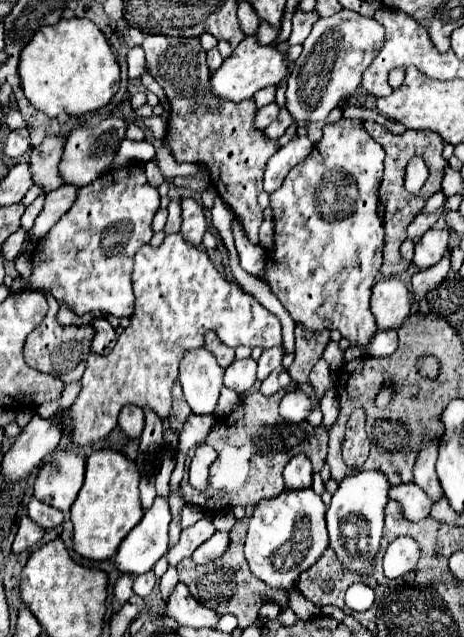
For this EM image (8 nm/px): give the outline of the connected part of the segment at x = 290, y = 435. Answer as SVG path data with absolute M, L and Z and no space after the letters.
M297 383L287 385L273 397L257 393L241 395L239 405L225 417L215 419L205 443L217 451L217 461L211 465L209 489L217 495L227 493L227 509L249 507L257 499L271 499L281 493L281 473L287 461L299 453L307 455L315 471L321 471L327 457L327 429L323 425L313 427L309 421L289 423L279 415L279 401L285 393L297 389Z

